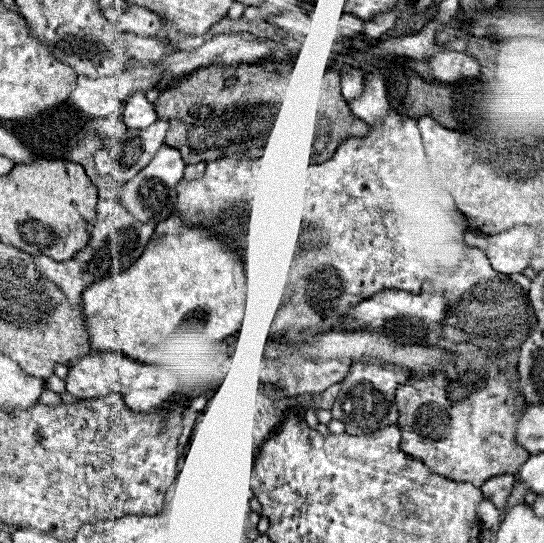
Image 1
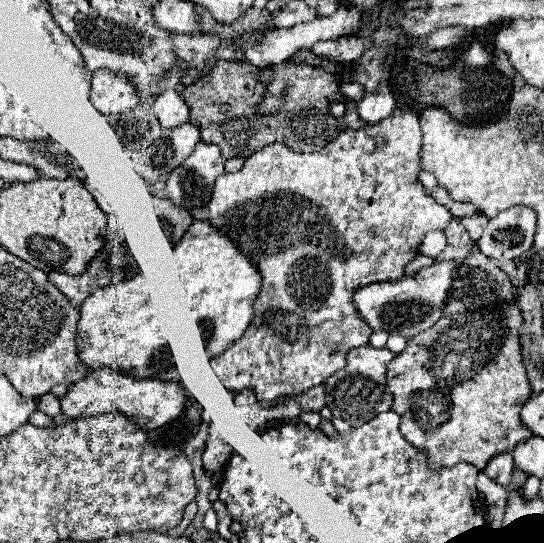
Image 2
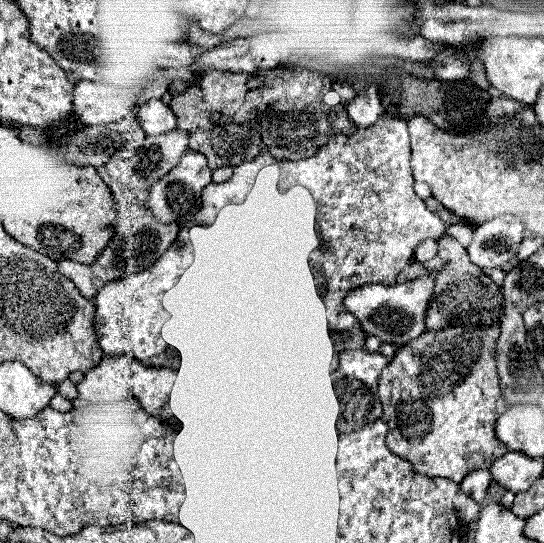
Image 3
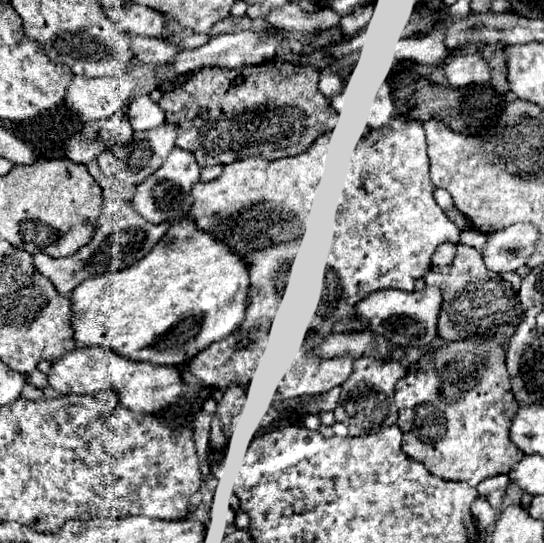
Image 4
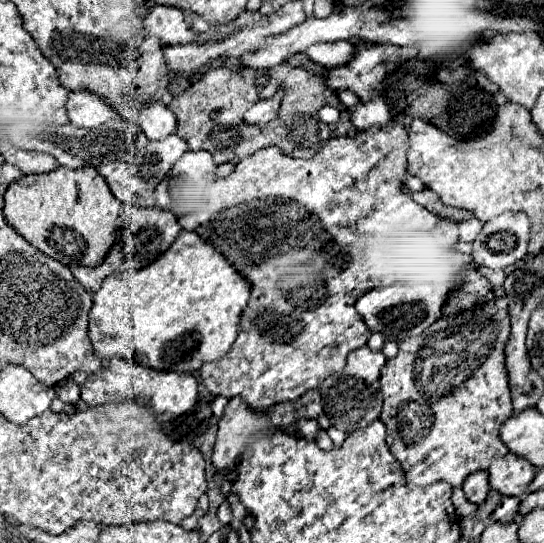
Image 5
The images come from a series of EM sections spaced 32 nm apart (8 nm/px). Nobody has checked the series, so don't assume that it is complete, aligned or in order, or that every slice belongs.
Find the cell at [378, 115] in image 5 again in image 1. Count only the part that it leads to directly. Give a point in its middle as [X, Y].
[373, 105]

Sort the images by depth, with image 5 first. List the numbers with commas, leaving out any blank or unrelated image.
5, 2, 3, 4, 1

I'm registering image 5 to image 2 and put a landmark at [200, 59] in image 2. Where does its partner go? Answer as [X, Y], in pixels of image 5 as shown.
[188, 67]

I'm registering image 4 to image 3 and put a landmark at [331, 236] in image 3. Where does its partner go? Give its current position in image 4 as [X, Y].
[345, 240]

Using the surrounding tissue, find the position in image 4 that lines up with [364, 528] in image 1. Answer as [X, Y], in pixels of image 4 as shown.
[369, 530]

